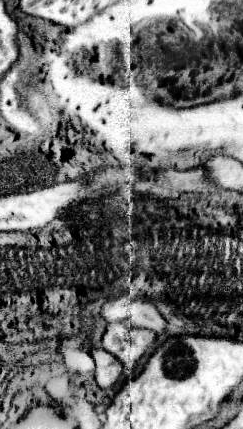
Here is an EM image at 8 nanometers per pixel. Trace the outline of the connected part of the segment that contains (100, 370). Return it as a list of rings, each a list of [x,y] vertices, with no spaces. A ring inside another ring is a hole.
[[[93,348],[91,350],[91,356],[95,360],[95,380],[97,384],[107,390],[107,388],[113,388],[121,376],[123,376],[123,364],[109,352],[105,352],[103,348]]]

